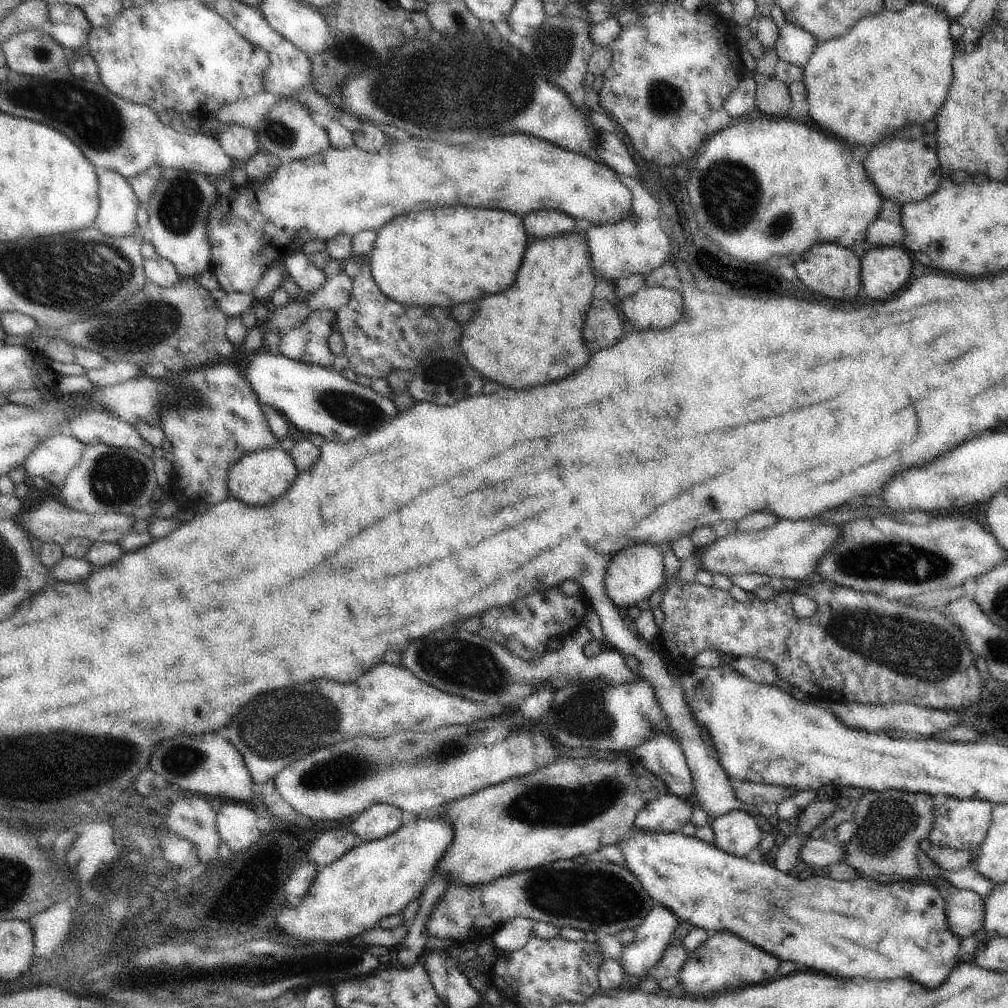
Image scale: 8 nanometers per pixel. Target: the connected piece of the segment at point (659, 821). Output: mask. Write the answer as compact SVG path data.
M670 792L647 804L635 818L633 832L681 832L691 822L693 804Z

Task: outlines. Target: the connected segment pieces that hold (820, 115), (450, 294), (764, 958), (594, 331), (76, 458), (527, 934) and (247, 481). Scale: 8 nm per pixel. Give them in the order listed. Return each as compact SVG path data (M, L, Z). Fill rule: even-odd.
M909 2L909 5L900 12L892 12L883 9L876 16L868 16L862 18L846 36L841 36L821 45L817 46L813 55L810 56L808 64L805 66L805 85L807 88L807 101L809 104L810 116L812 120L822 128L832 132L834 136L846 140L848 144L860 144L860 146L874 146L880 144L884 138L894 136L898 130L902 130L908 124L926 124L930 122L937 115L940 107L944 104L948 91L950 90L953 81L953 60L954 55L954 42L956 41L951 37L951 23L945 12L935 6L928 5L926 2Z
M454 206L416 214L412 212L394 218L378 232L368 261L378 288L394 302L422 308L424 306L454 308L462 302L472 302L476 298L506 292L516 280L526 246L528 246L528 233L518 216L500 210Z
M724 931L711 935L698 950L691 952L677 977L679 983L684 988L688 988L684 992L696 996L718 988L746 988L752 984L770 982L776 976L778 968L780 962L774 956L760 952L760 948ZM694 990L702 990L702 992L694 992Z
M593 298L591 302L586 324L584 324L584 338L586 346L592 354L612 348L618 344L616 338L623 338L626 328L623 321L613 308L613 302Z
M60 434L40 443L23 464L29 476L45 478L54 486L61 487L68 473L80 462L85 444L76 437Z
M516 917L505 922L493 934L493 942L500 950L516 952L531 939L533 935L533 920L529 918Z
M281 446L275 449L259 450L243 456L231 468L228 481L228 496L248 504L248 506L266 506L270 500L280 498L288 488L294 484L298 476L298 469L292 460L291 454Z

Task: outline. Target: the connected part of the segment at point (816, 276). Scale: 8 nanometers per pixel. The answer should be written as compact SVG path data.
M822 243L808 250L794 264L798 278L814 292L820 292L834 300L856 300L861 286L860 255L843 246Z

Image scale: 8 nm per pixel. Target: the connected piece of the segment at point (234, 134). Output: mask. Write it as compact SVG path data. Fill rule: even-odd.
M237 124L227 125L216 133L216 136L231 163L243 165L260 150L257 134L250 127Z

